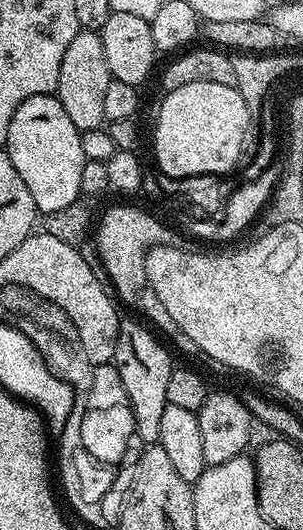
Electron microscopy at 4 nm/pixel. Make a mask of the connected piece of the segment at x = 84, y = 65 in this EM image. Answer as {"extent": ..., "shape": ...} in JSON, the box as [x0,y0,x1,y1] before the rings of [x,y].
{"extent":[56,30,110,131],"shape":[[[79,30],[78,35],[72,37],[72,45],[68,45],[68,50],[64,53],[56,92],[56,98],[60,101],[60,105],[64,105],[64,113],[68,113],[72,125],[76,125],[78,131],[97,131],[106,123],[104,97],[110,80],[108,61],[104,61],[104,45],[101,34],[97,30]]]}

